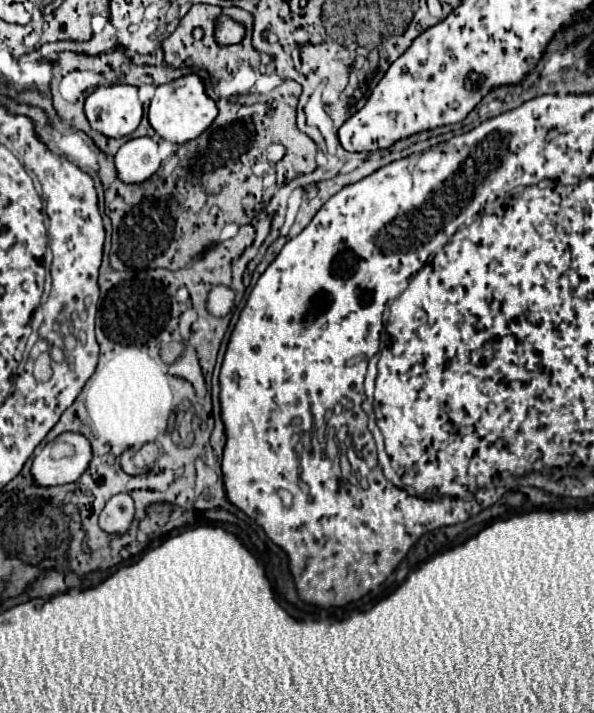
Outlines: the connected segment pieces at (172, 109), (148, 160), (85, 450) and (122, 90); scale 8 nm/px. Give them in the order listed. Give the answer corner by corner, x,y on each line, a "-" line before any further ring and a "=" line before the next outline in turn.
195,73
185,75
167,85
159,85
155,89
155,95
153,95
153,99
149,103
149,111
147,111
149,125
155,129
155,133
161,139
165,139
169,143
177,143
177,145
197,139
213,123
215,117
217,117
215,101
205,95
203,81
=
151,137
129,139
115,153
117,177
123,183
143,183
147,181
161,165
157,143
=
63,433
55,439
57,443
67,443
73,447
73,453
61,459
51,457
51,445
39,455
35,455
31,465
33,483
39,487
53,487
53,485
67,485
77,481
91,461
91,445
81,433
=
111,85
111,87
99,87
95,89
87,101
85,101
85,115
89,119
89,125
103,133
105,137
125,137
137,129
143,117
143,105
137,97
137,87
127,87
127,85

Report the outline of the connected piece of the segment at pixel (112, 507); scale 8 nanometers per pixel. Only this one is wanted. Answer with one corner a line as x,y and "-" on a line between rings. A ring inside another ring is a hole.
119,493
107,501
99,517
99,527
109,535
123,535
127,533
133,517
135,517
135,507
131,495

